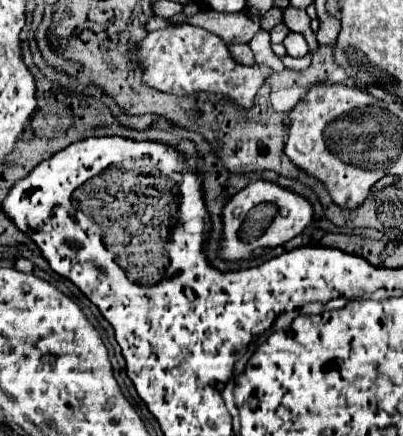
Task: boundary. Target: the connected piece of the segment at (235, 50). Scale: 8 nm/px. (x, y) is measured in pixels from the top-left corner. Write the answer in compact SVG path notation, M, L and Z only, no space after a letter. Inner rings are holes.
M232 44L230 52L232 52L234 60L240 62L240 64L246 64L246 66L254 64L254 52L252 52L252 48L248 44Z

